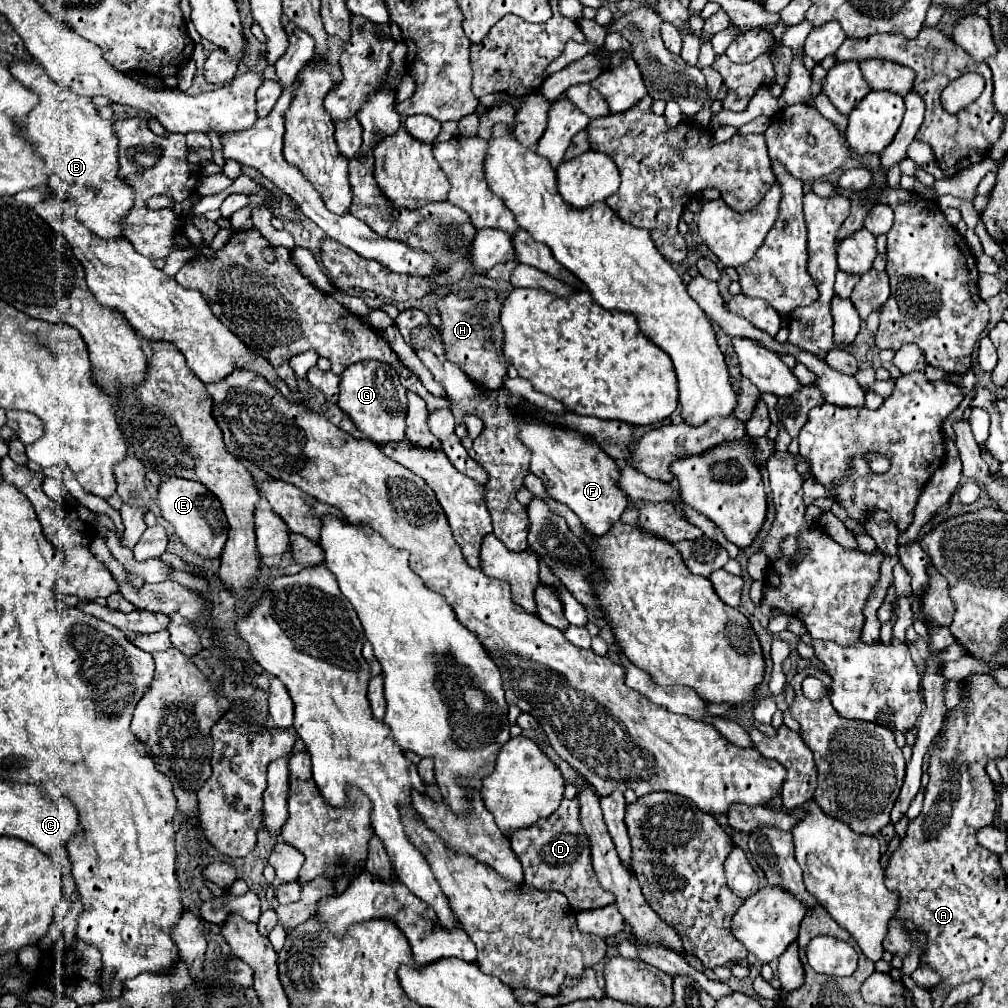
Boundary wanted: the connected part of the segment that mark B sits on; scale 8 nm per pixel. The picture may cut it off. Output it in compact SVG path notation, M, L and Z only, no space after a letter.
M14 58L10 72L14 74L16 80L20 80L26 88L36 92L40 98L38 106L26 116L24 126L26 126L28 140L36 148L40 148L40 155L48 173L45 185L52 188L52 192L58 200L66 200L74 218L78 222L82 222L84 226L88 226L100 238L112 240L112 238L124 236L122 224L128 216L128 210L134 206L134 190L122 178L118 178L120 166L118 166L118 138L112 132L114 122L102 120L98 116L98 110L94 108L92 98L72 94L72 90L68 90L68 86L64 86L60 82L52 82L52 78L44 76L44 68L34 62L24 62L20 58Z

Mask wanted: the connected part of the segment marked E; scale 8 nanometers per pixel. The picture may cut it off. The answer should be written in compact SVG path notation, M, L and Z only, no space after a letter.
M168 478L158 484L158 506L162 518L174 526L174 532L184 546L206 558L220 558L228 538L228 522L220 502L204 484L184 478Z

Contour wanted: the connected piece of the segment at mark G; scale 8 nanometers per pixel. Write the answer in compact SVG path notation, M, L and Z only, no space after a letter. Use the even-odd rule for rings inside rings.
M364 360L348 366L340 374L340 396L338 406L354 420L360 432L376 444L390 440L404 440L406 430L406 388L400 384L396 370L384 362Z

